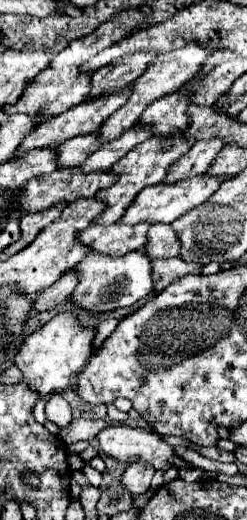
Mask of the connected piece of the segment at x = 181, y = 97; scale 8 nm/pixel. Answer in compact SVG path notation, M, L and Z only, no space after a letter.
M187 86L179 88L175 94L165 94L147 106L141 114L139 122L153 124L153 134L171 134L175 128L187 128L187 106L191 104L191 94L187 94Z

